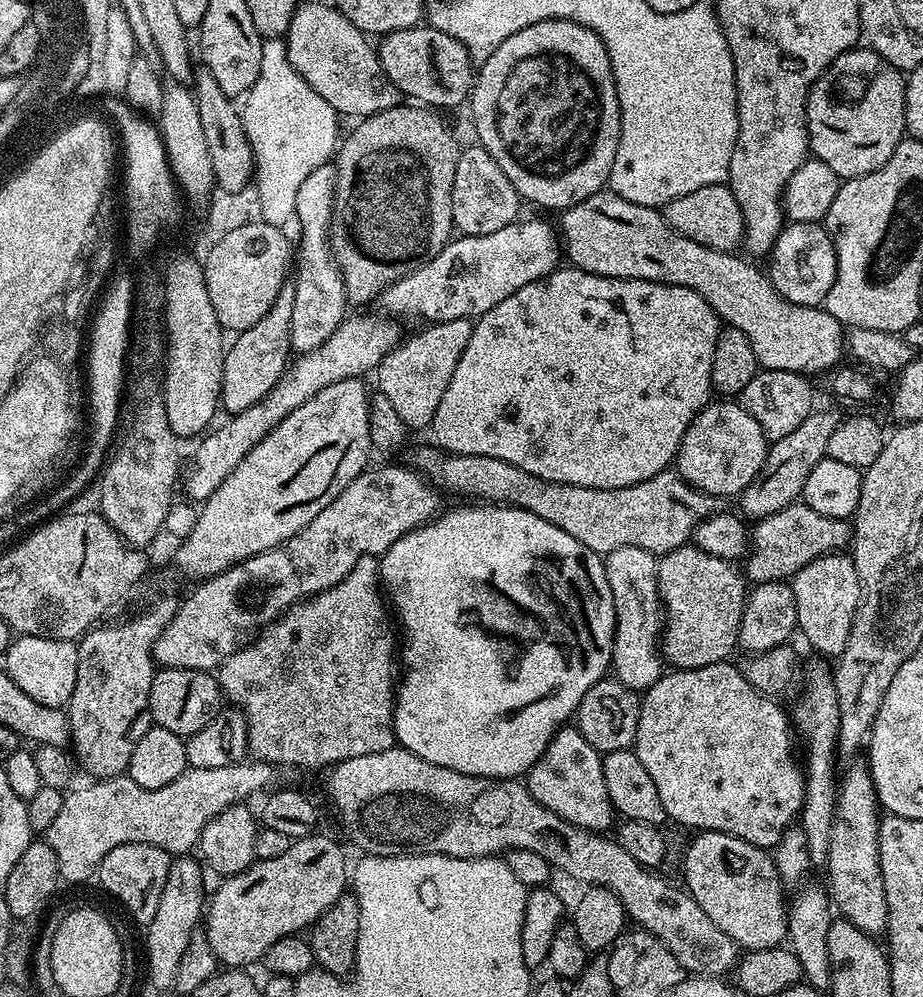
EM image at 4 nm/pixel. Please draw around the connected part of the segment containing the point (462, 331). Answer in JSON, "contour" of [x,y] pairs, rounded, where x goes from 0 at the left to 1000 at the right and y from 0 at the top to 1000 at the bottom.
{"contour":[[[507,319],[465,324],[452,337],[430,345],[405,370],[405,377],[412,380],[411,396],[423,399],[431,419],[436,419],[444,431],[463,430],[467,426],[470,411],[475,411],[475,403],[479,403],[479,395],[483,395],[483,387],[488,387],[488,375],[492,375],[505,343],[509,343],[511,326],[512,322]]]}

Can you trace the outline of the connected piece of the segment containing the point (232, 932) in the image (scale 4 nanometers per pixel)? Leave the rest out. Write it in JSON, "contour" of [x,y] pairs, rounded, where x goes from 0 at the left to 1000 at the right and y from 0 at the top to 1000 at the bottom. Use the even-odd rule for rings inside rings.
{"contour":[[[347,838],[319,843],[310,857],[301,857],[301,861],[291,863],[277,863],[267,873],[237,884],[239,887],[235,889],[234,896],[231,899],[229,896],[224,904],[219,934],[239,968],[251,973],[264,973],[269,966],[285,964],[288,953],[293,953],[301,941],[320,939],[337,932],[343,921],[353,917],[353,913],[358,913],[358,909],[362,909],[362,905],[374,898],[379,871],[373,868],[373,855],[358,840]]]}

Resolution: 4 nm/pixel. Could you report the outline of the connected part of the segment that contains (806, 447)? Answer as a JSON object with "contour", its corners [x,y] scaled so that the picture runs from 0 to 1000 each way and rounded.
{"contour":[[[884,411],[873,419],[873,423],[869,423],[869,427],[865,427],[865,431],[852,435],[852,439],[835,442],[826,471],[821,471],[813,487],[808,487],[800,498],[803,510],[801,513],[807,519],[815,518],[816,523],[821,523],[863,505],[870,498],[878,471],[882,471],[882,467],[886,467],[886,463],[894,460],[899,435],[904,435],[911,420],[911,414]]]}

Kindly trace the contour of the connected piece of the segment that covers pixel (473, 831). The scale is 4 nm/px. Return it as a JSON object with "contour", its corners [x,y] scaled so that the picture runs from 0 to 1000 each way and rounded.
{"contour":[[[426,748],[423,752],[414,752],[410,756],[392,756],[388,760],[379,760],[368,766],[362,766],[354,778],[355,798],[360,801],[360,806],[364,809],[365,816],[368,817],[368,826],[377,834],[378,841],[391,851],[389,853],[391,856],[401,859],[491,859],[492,861],[512,863],[519,859],[549,857],[556,855],[559,851],[561,853],[579,853],[579,857],[587,857],[587,861],[592,861],[592,865],[597,867],[603,876],[612,875],[618,882],[629,883],[629,888],[659,891],[665,897],[670,897],[670,901],[676,907],[679,922],[684,926],[686,923],[689,926],[686,928],[692,929],[704,938],[712,939],[724,950],[726,955],[730,957],[730,961],[735,961],[735,965],[740,969],[742,976],[780,981],[785,978],[783,975],[792,976],[800,966],[800,949],[797,946],[782,933],[778,933],[778,929],[774,929],[774,925],[769,925],[769,921],[765,921],[765,913],[761,913],[761,909],[756,909],[756,905],[751,899],[746,899],[740,890],[731,891],[726,884],[718,883],[715,879],[710,879],[712,877],[710,874],[703,873],[689,865],[687,861],[678,857],[678,854],[668,847],[666,842],[649,835],[636,835],[634,830],[624,830],[618,824],[605,820],[605,816],[592,812],[592,808],[584,806],[572,795],[571,785],[564,784],[562,781],[532,782],[525,778],[496,776],[496,772],[483,772],[483,768],[470,768],[470,764],[462,764],[449,757],[444,751],[432,748]]]}

